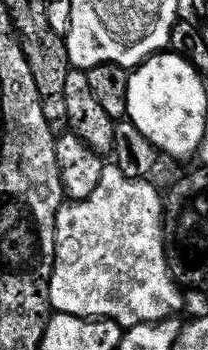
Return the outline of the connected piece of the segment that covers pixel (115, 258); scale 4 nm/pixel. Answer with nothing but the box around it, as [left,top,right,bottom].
[48,162,184,330]

